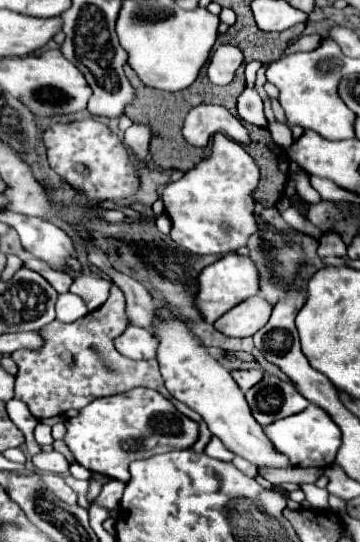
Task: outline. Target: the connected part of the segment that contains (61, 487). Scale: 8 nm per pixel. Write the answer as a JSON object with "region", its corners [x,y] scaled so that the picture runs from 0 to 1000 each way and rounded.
{"region":[[[125,873],[125,876],[119,876],[119,887],[125,887],[125,895],[131,895],[164,921],[175,921],[175,924],[186,924],[186,928],[214,928],[214,910],[175,887],[169,876]]]}

